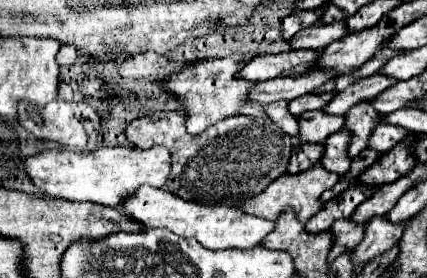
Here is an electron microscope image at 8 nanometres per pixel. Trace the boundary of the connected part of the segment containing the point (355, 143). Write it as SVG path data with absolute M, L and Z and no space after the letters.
M360 102L360 104L352 106L344 114L344 118L346 118L344 128L350 132L348 156L356 158L356 154L360 154L360 150L366 148L374 126L378 126L380 114L376 114L376 110L372 110L372 106L368 102Z

